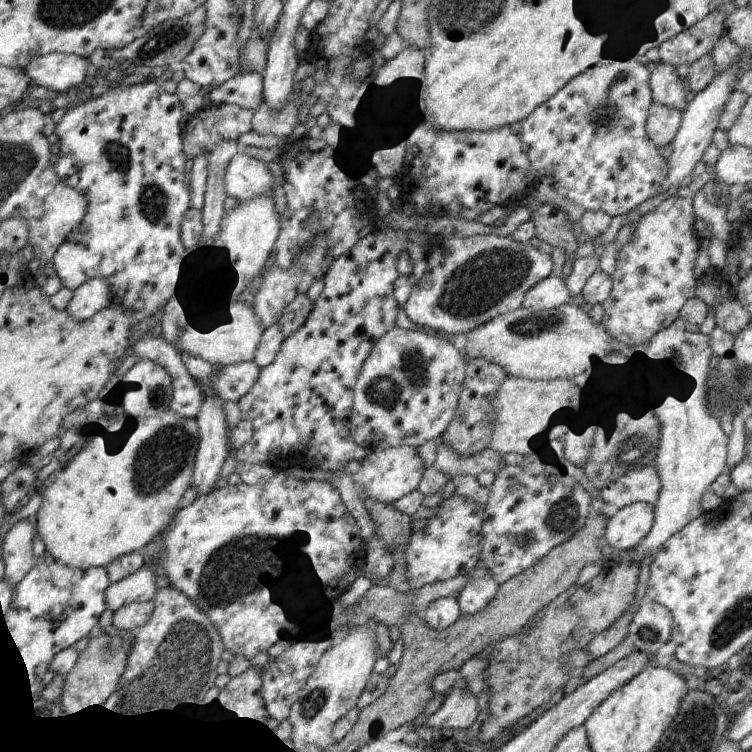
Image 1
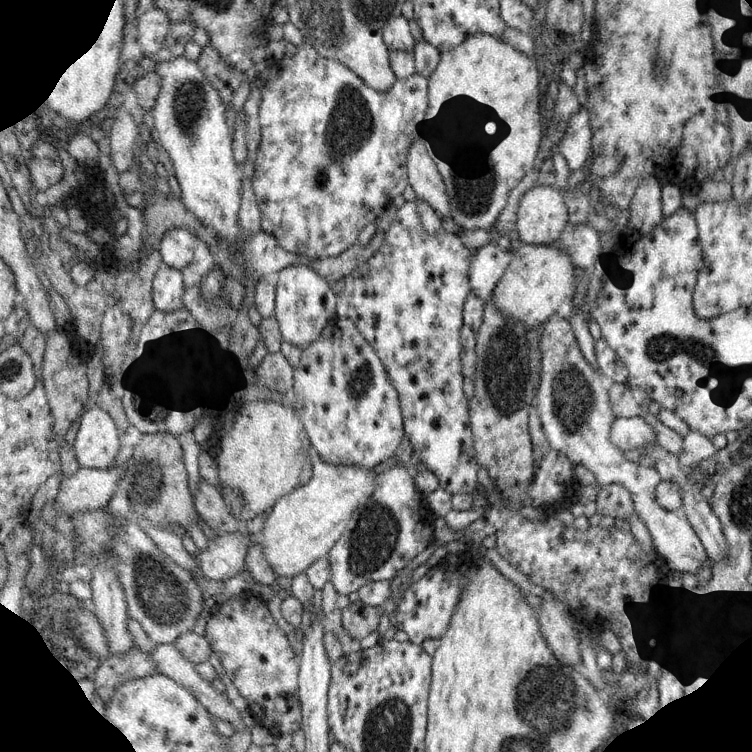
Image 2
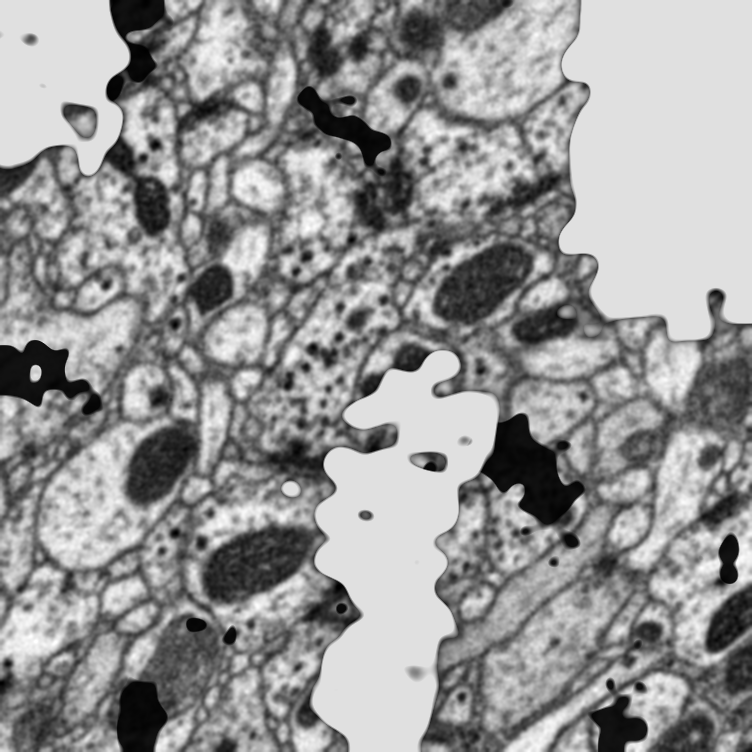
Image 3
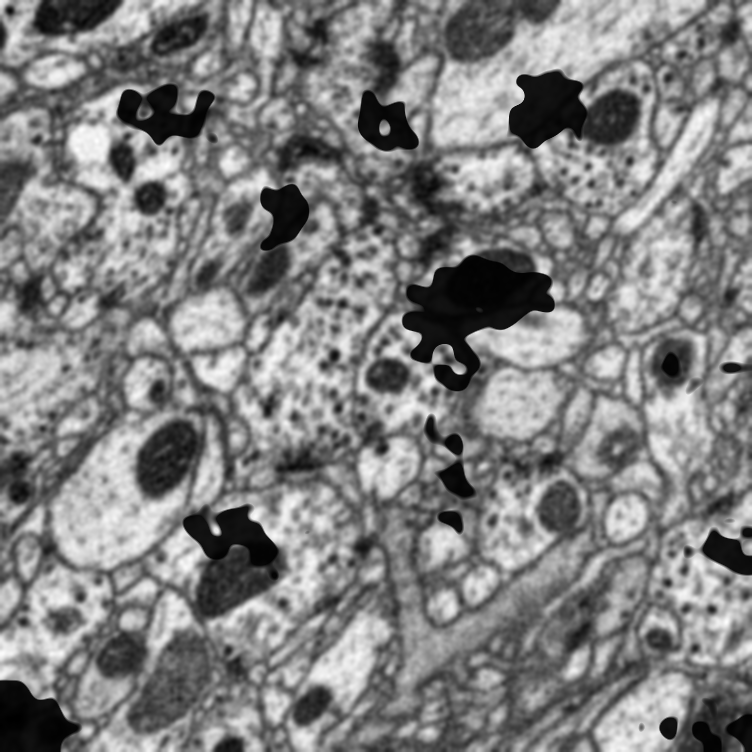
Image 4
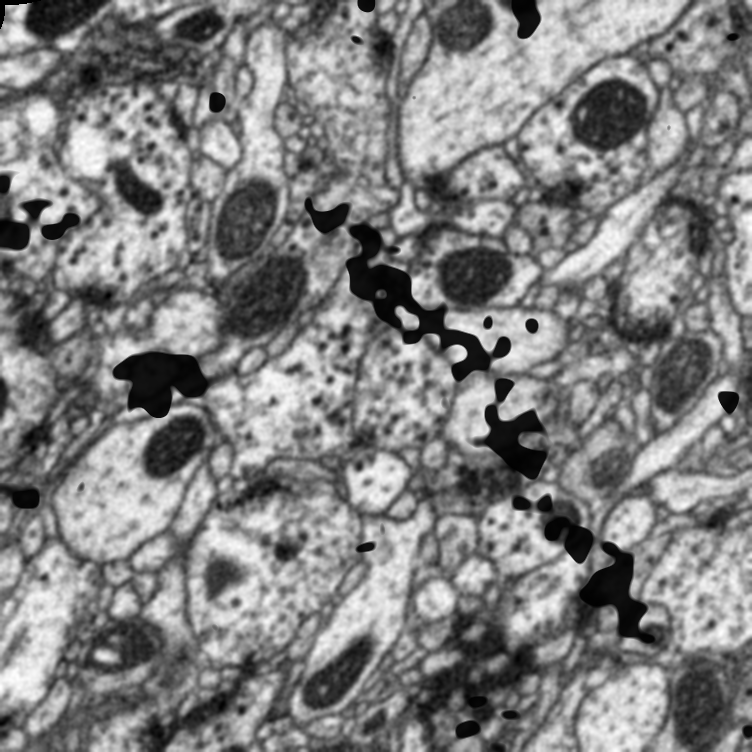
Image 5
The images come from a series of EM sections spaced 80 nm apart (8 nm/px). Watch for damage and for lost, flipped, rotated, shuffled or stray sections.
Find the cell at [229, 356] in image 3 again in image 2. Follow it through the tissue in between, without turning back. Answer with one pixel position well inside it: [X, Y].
[535, 284]

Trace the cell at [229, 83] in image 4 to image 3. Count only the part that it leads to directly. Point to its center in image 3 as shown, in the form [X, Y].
[250, 96]

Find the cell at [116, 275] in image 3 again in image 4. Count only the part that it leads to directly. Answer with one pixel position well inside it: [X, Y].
[84, 308]

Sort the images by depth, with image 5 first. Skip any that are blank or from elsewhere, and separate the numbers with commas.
5, 2, 4, 1, 3

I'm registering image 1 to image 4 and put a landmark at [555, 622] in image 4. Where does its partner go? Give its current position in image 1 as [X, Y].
[549, 621]

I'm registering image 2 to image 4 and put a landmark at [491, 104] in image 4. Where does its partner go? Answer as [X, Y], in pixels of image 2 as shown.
[482, 654]

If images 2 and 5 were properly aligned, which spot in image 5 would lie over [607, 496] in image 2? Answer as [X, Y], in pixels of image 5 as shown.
[283, 128]

